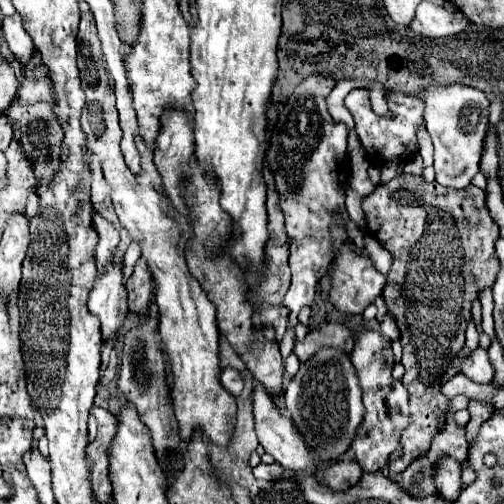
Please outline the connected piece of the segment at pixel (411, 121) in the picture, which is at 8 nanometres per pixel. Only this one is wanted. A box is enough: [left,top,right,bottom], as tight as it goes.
[346,89,424,167]

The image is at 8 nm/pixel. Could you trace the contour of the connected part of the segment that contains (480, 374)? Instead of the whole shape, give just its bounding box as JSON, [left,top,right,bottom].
[460,349,494,383]

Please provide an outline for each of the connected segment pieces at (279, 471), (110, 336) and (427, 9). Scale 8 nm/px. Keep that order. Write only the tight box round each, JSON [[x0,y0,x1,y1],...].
[[254,462,285,481],[88,257,128,341],[408,1,468,37]]

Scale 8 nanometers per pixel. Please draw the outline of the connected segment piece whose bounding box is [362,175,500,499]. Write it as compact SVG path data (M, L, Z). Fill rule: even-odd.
M396 175L392 181L378 185L362 203L368 233L372 231L372 237L392 255L382 299L388 315L400 329L402 365L406 369L402 385L410 393L410 421L400 439L404 455L390 463L390 471L408 467L402 473L390 473L390 481L416 499L438 495L434 475L440 457L454 457L458 463L466 461L466 427L456 425L454 413L446 417L446 427L438 431L438 423L450 403L450 399L440 393L440 387L442 375L464 347L464 333L472 321L472 301L478 299L486 287L494 285L500 271L500 259L494 249L500 227L490 217L484 201L486 193L474 185L468 189L448 189L436 181L426 183L416 175ZM464 197L472 197L480 209L480 225L476 229L470 229L464 221L460 207Z

